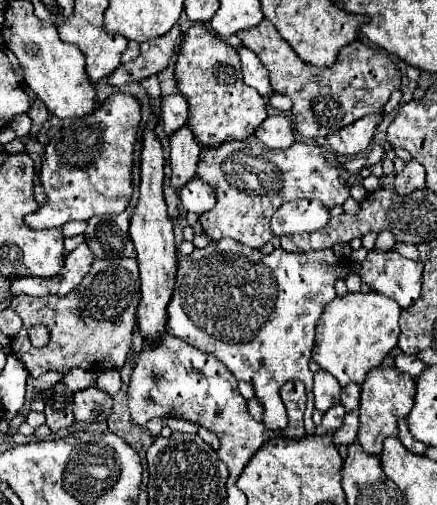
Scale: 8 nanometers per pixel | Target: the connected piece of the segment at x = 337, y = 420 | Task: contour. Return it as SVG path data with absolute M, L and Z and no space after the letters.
M341 404L331 406L331 408L323 414L321 426L317 426L317 432L315 432L315 434L325 434L325 432L329 432L329 430L337 430L337 428L343 424L343 416L345 416L345 408L343 408Z

